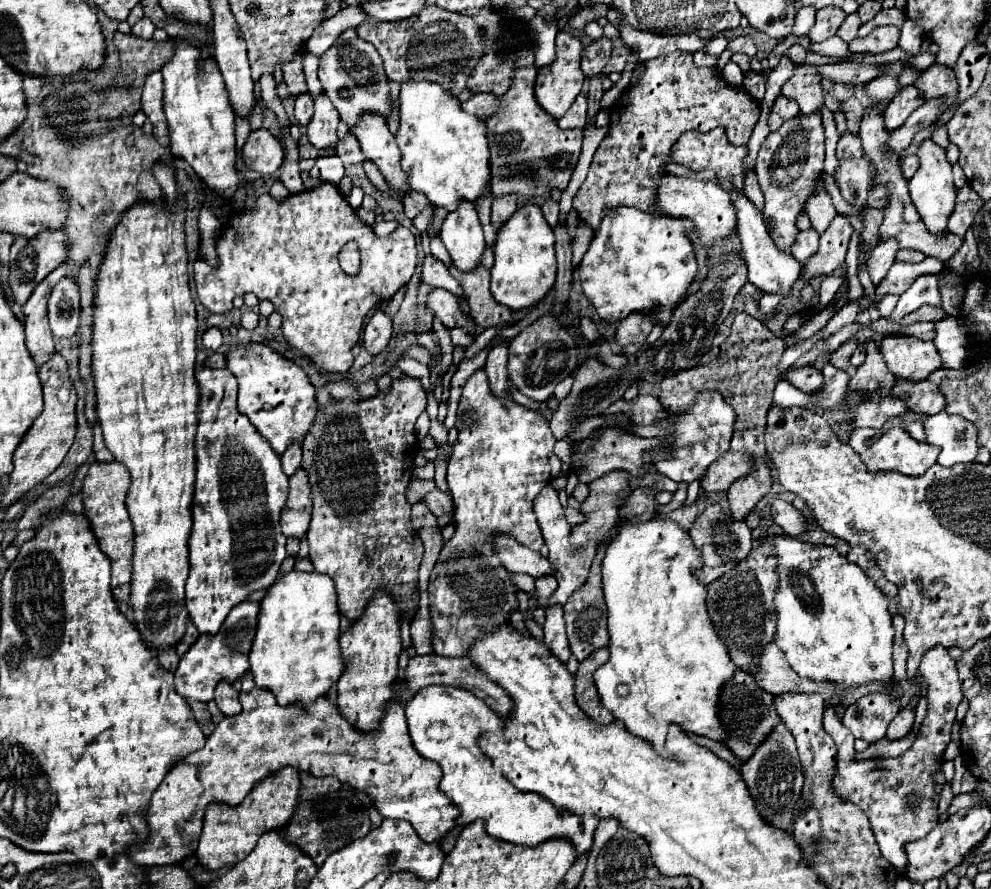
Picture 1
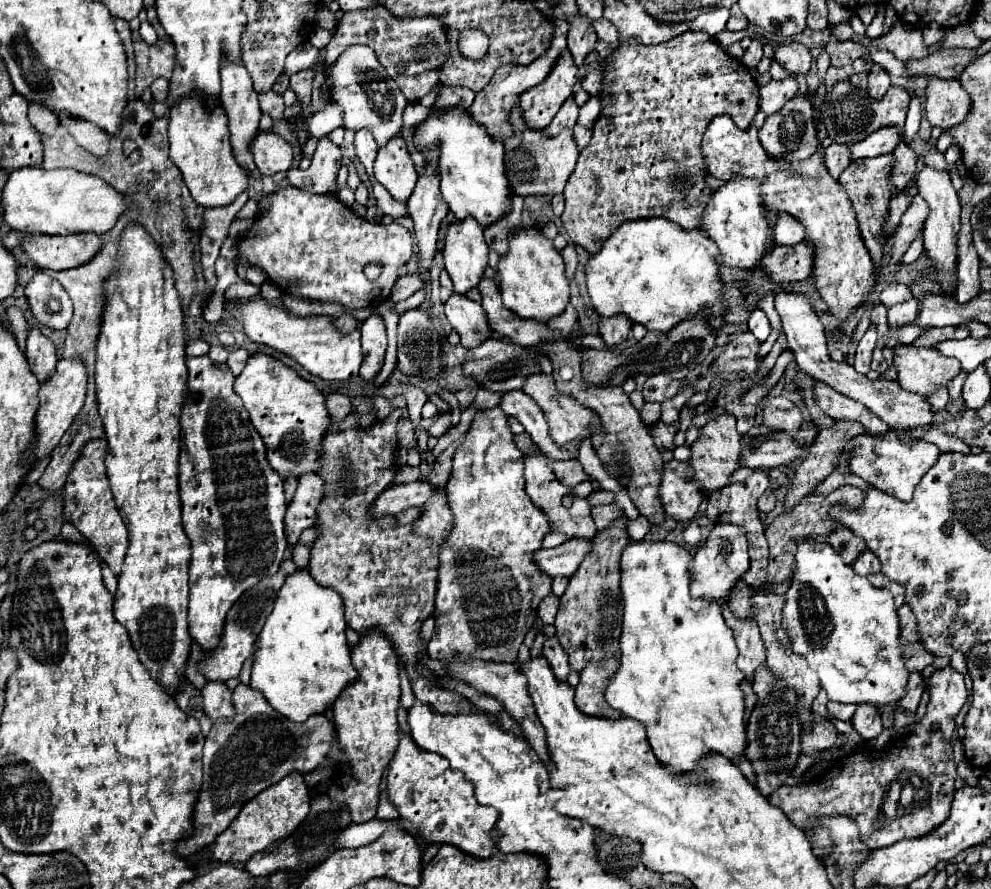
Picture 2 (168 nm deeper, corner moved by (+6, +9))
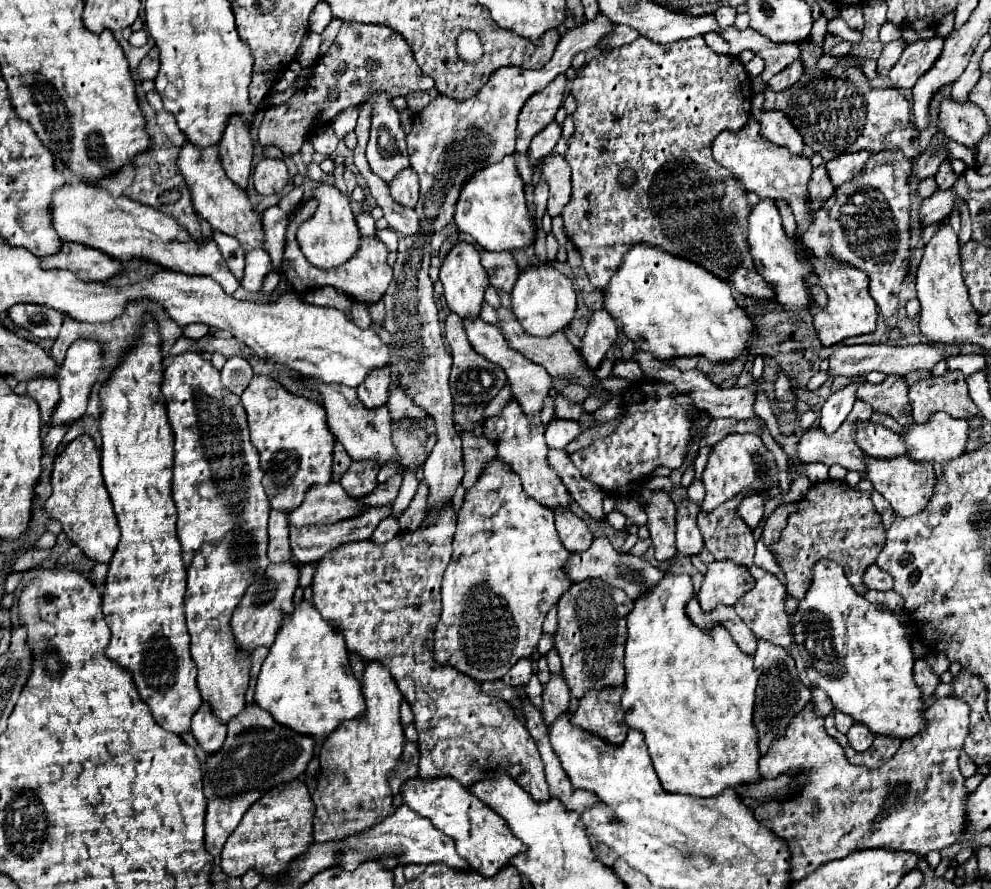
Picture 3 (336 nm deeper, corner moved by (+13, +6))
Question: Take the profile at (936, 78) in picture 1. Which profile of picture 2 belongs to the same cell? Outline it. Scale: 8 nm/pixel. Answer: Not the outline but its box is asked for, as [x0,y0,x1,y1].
[926,77,970,129]

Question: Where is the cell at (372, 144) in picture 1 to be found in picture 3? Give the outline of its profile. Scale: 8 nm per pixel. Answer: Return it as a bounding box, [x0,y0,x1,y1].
[389,168,419,208]

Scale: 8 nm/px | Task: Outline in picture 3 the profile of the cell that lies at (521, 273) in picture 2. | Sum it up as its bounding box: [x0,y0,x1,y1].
[511,264,577,336]

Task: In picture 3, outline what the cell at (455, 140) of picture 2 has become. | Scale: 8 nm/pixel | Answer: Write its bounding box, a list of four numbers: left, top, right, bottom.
[455,156,537,252]

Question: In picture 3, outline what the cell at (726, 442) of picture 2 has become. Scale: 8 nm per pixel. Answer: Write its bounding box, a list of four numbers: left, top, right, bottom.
[703,434,779,512]

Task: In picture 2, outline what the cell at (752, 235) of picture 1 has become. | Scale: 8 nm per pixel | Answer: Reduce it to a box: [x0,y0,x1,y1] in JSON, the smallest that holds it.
[774,291,932,439]

